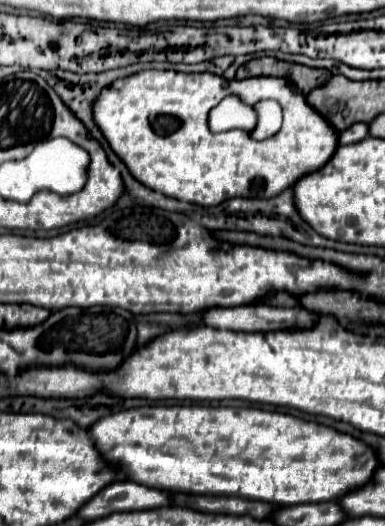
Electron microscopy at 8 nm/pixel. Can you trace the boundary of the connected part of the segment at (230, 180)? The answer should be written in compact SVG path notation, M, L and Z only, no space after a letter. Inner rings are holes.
M141 70L141 72L135 72L131 76L125 76L125 78L115 80L111 86L107 86L107 88L103 88L99 92L99 96L93 102L93 120L99 126L99 130L103 132L105 140L111 146L111 150L125 162L127 170L133 174L135 180L139 180L143 186L147 186L147 188L151 188L155 192L161 192L161 194L171 196L171 198L177 198L177 200L185 200L185 202L191 202L191 204L199 204L199 206L217 206L223 200L229 200L229 198L235 198L235 196L243 196L243 198L273 198L279 192L283 192L285 188L291 188L303 174L309 174L313 170L319 170L333 156L333 152L337 148L337 132L329 126L329 122L325 122L325 118L313 114L313 108L307 106L305 96L299 92L299 88L293 86L291 82L285 82L285 78L271 78L271 76L247 78L247 80L225 80L223 76L215 76L215 74L209 74L209 72L203 72L203 74L183 74L183 72L175 72L175 70L165 70L165 72L163 70ZM229 94L241 98L241 102L245 102L245 104L255 104L255 102L259 102L263 98L277 100L279 106L283 108L283 126L281 126L281 130L275 136L267 138L265 142L263 140L261 142L251 140L241 130L227 130L227 132L213 134L209 130L209 112L211 112L213 106L217 106Z

